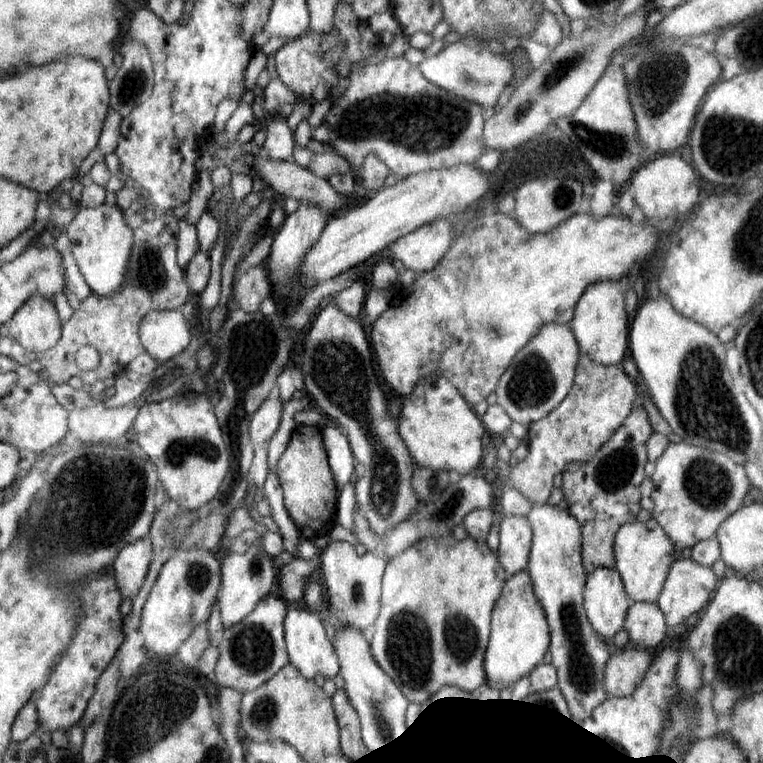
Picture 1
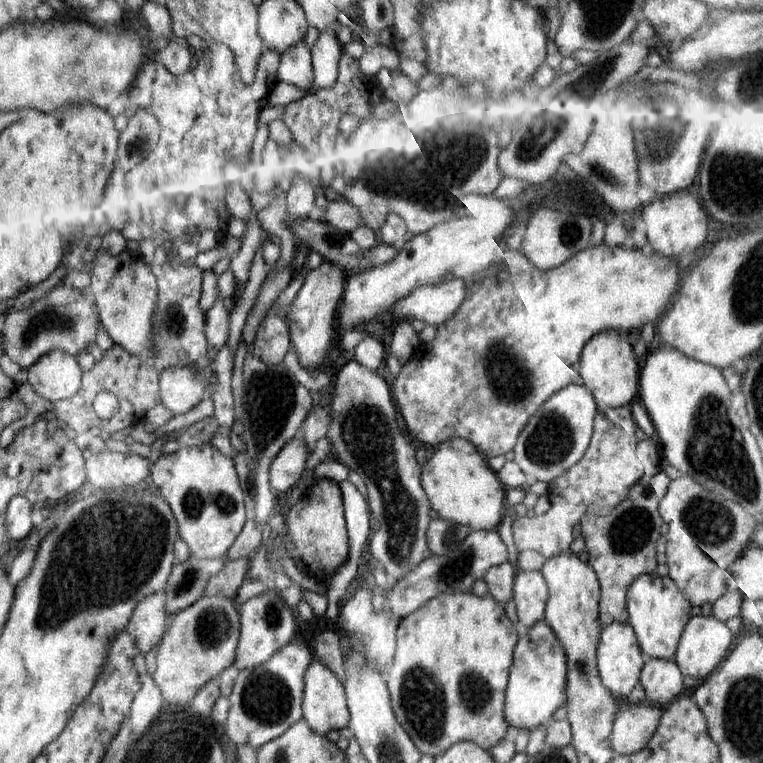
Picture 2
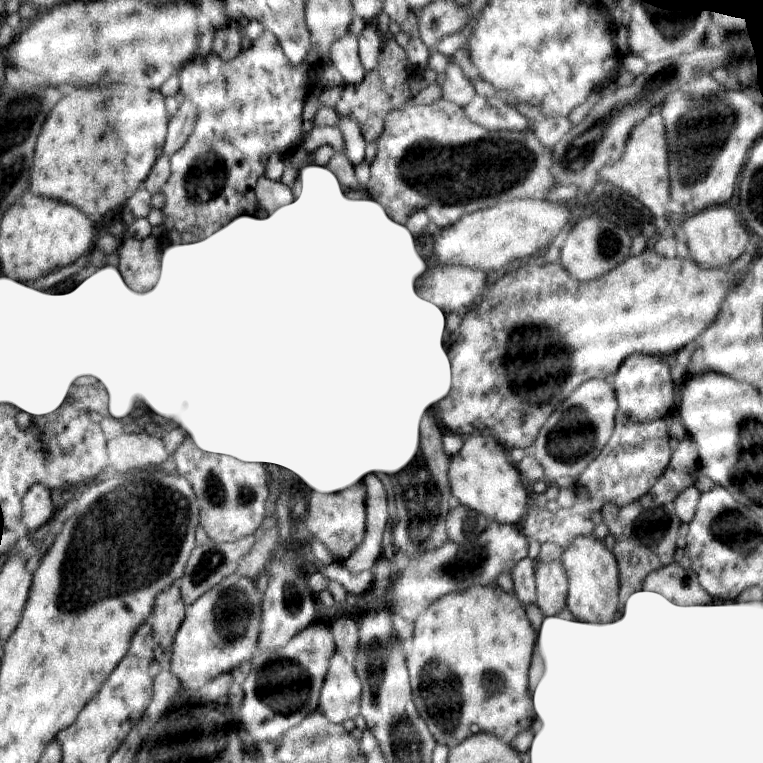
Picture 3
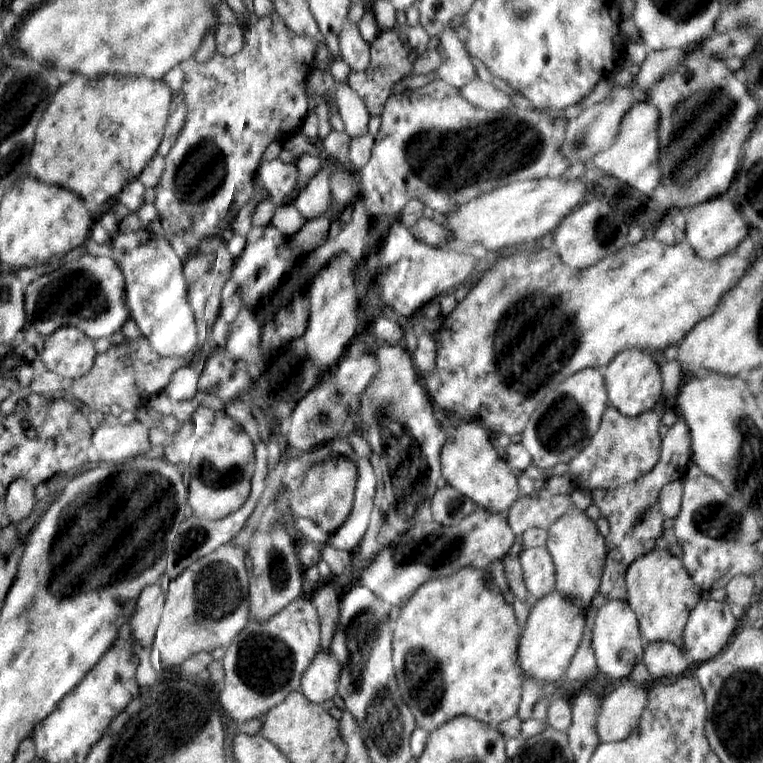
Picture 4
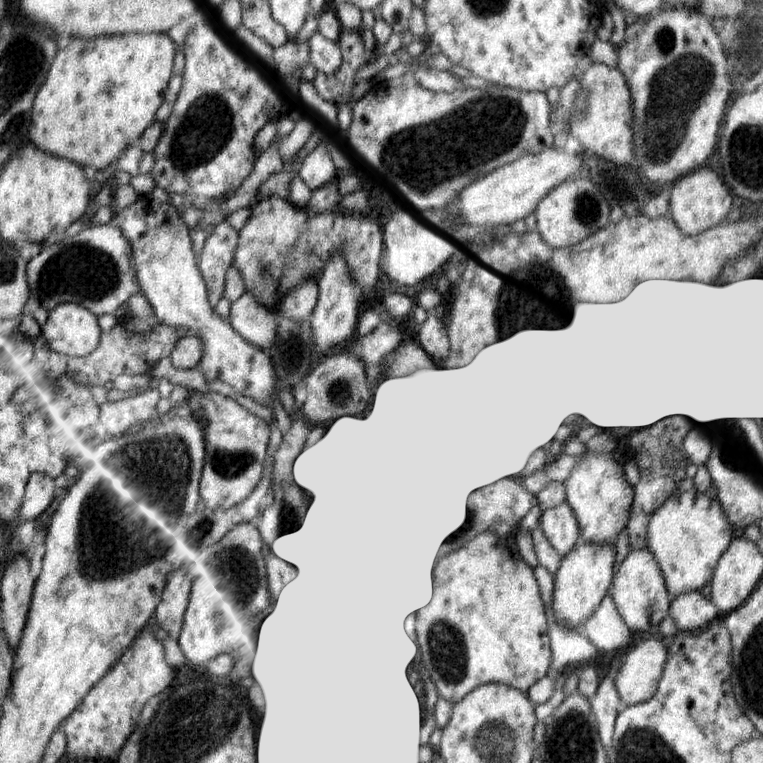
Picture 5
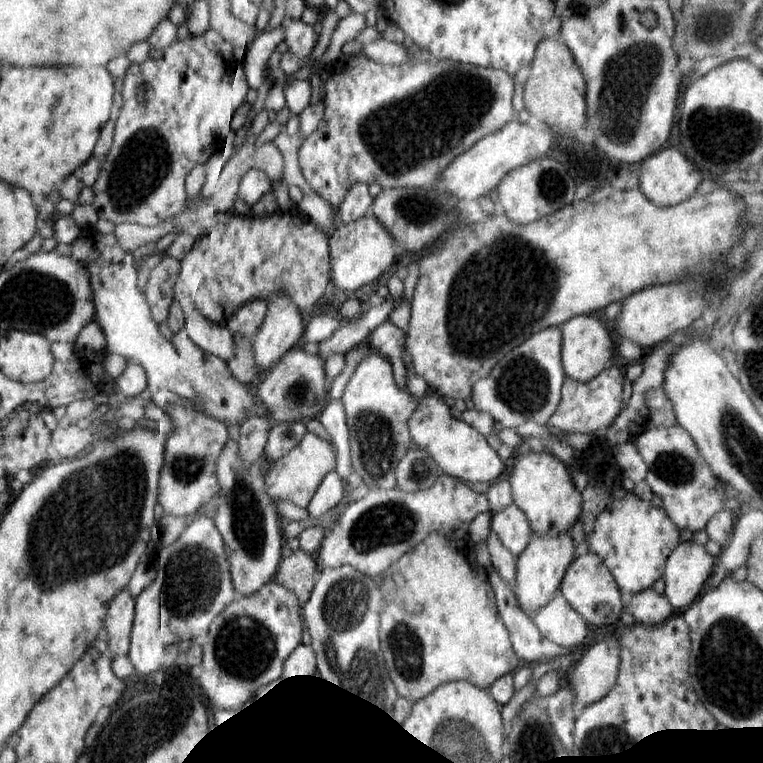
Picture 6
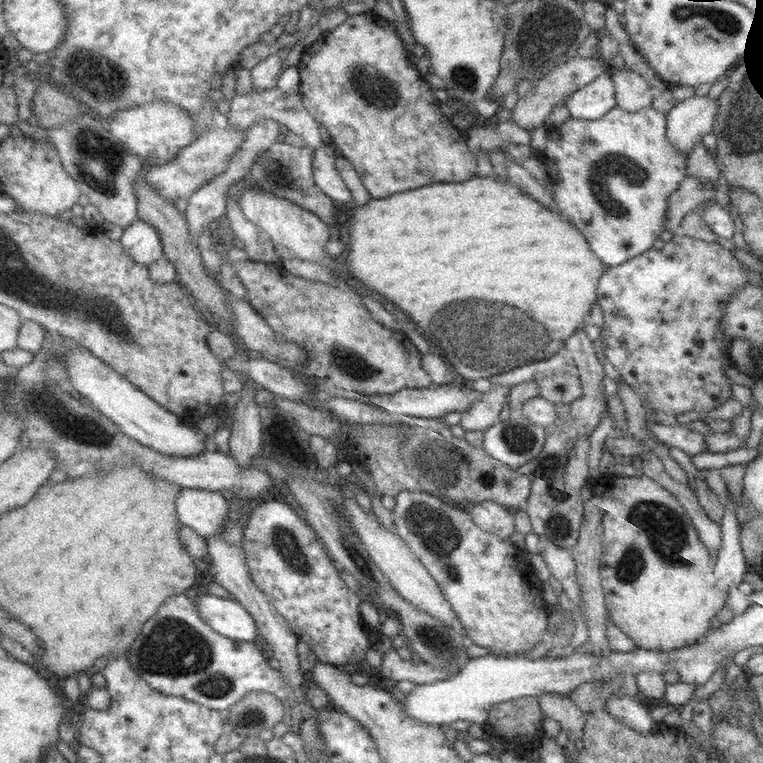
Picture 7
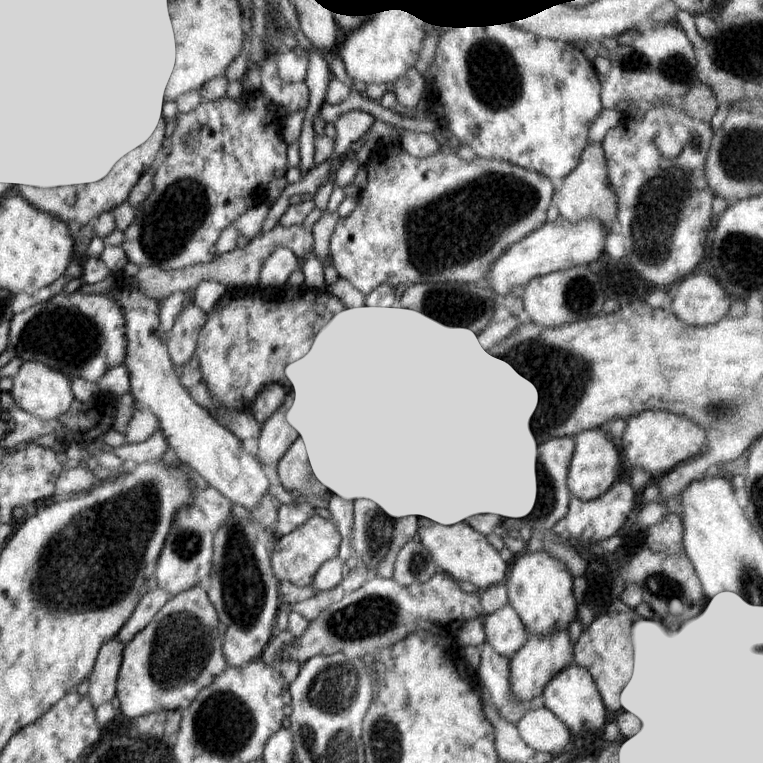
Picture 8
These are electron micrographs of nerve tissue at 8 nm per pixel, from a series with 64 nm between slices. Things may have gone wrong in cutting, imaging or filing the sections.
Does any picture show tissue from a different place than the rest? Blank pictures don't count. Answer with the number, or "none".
7

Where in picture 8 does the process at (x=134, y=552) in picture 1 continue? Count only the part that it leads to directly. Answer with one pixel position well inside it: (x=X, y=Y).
(x=103, y=682)

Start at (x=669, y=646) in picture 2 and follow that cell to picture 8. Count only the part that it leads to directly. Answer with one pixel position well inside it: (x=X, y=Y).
(x=624, y=653)

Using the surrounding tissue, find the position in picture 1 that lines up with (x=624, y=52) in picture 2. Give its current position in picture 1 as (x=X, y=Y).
(x=627, y=12)

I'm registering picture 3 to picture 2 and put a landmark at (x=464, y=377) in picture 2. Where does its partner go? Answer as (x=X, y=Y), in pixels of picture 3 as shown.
(x=490, y=368)

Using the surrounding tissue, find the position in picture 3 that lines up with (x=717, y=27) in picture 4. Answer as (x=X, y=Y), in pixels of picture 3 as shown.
(x=711, y=35)

